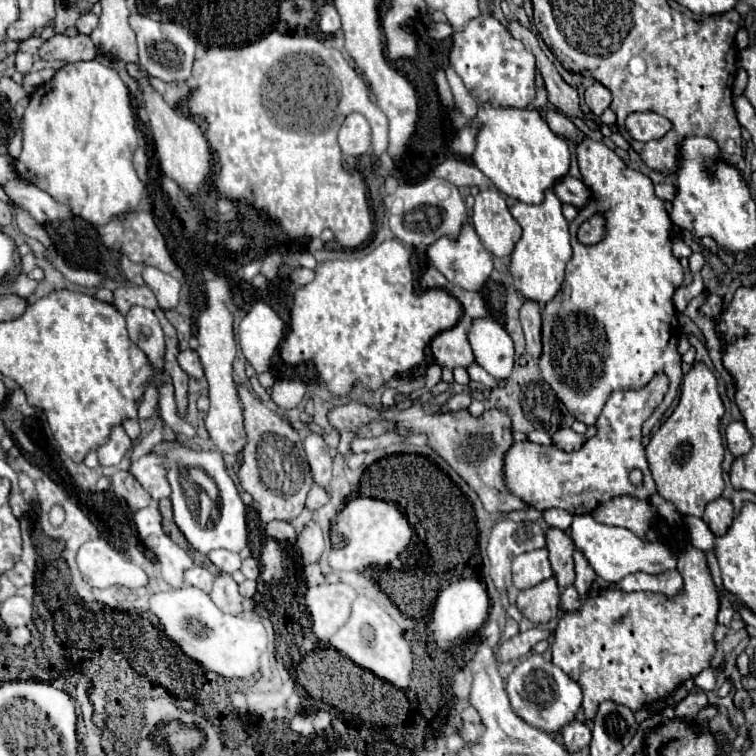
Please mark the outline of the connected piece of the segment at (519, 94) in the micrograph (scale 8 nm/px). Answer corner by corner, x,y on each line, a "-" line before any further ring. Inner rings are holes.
478,15
476,19
468,21
462,31
452,33
452,49
448,55
448,65
462,77
466,89
472,97
480,103
492,103
494,107
524,107
536,95
536,59
534,55
510,35
508,25
500,23
492,15

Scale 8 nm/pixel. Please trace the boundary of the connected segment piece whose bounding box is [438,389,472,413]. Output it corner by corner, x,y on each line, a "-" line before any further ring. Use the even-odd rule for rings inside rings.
464,389
464,393
460,393
460,395
454,395
452,399
448,399
444,405
440,405
438,407
438,411
440,413
452,413
452,411
462,411
462,409
466,409
468,405
470,405
470,389

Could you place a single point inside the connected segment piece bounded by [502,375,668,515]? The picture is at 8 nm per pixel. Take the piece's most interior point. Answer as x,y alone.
543,476

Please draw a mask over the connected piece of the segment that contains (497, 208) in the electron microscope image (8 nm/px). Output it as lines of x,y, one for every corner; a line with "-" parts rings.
482,189
476,195
472,207
472,225
482,245
496,257
510,255
522,233
498,189

